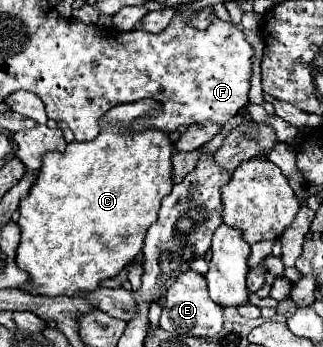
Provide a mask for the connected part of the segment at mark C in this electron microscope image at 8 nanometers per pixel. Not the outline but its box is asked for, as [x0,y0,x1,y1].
[16,99,174,297]

